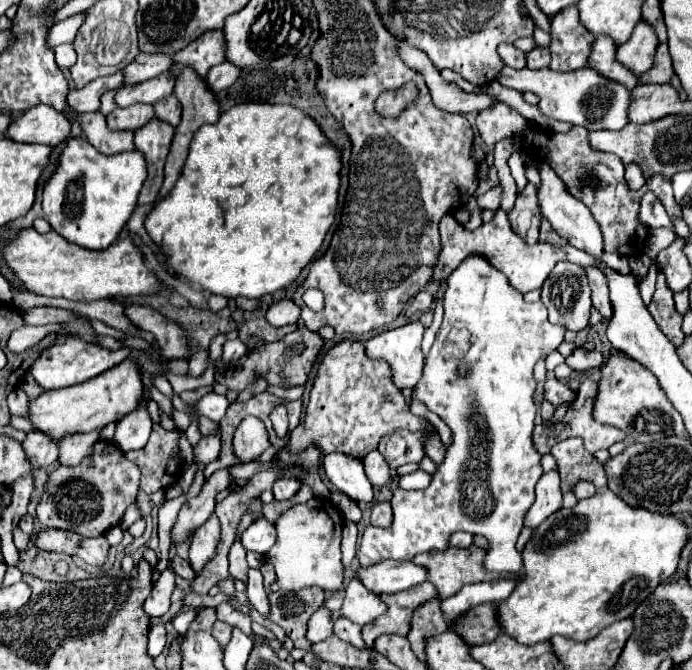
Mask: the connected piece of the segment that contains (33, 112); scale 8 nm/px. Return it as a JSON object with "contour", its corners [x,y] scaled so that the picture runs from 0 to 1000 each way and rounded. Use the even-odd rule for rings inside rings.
{"contour":[[[55,155],[55,161],[43,161],[43,167],[20,176],[6,203],[17,212],[81,218],[101,203],[101,179],[90,167]]]}

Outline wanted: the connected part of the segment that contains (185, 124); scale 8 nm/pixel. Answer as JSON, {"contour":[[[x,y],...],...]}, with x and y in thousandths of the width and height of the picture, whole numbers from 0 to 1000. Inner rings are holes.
{"contour":[[[266,101],[260,116],[254,119],[254,131],[251,131],[251,143],[257,146],[257,152],[263,155],[263,182],[260,188],[254,191],[254,200],[251,200],[251,209],[249,209],[249,221],[246,221],[246,230],[243,230],[243,239],[240,239],[240,251],[237,251],[237,275],[234,275],[234,287],[228,296],[237,296],[254,275],[260,257],[263,257],[263,248],[266,248],[266,239],[272,233],[272,221],[275,221],[275,212],[277,212],[277,203],[280,197],[295,188],[295,185],[309,185],[315,176],[318,176],[318,158],[315,152],[309,149],[309,140],[301,134],[298,122],[292,116],[286,116],[286,110],[280,110],[275,101]]]}

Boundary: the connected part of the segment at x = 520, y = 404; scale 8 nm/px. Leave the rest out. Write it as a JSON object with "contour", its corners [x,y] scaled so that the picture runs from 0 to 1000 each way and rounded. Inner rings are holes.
{"contour":[[[679,382],[679,388],[671,388],[645,418],[647,430],[645,430],[645,439],[642,439],[642,478],[639,478],[639,487],[630,499],[630,510],[616,534],[616,546],[613,546],[613,561],[607,564],[607,570],[598,576],[598,597],[607,597],[618,606],[618,612],[624,612],[627,618],[633,618],[639,624],[639,630],[653,642],[653,663],[645,669],[645,681],[642,681],[642,690],[633,693],[633,701],[624,707],[624,719],[618,728],[613,731],[569,731],[569,740],[566,740],[566,761],[569,761],[569,779],[564,788],[540,788],[540,785],[532,785],[526,791],[526,800],[523,800],[523,815],[517,818],[514,830],[520,836],[520,845],[535,845],[535,842],[546,842],[552,836],[595,836],[604,824],[621,824],[621,821],[642,821],[649,815],[650,797],[662,794],[662,791],[671,791],[671,794],[679,794],[679,797],[697,797],[707,809],[707,821],[698,837],[698,843],[702,849],[711,852],[725,854],[751,854],[754,848],[754,833],[751,833],[751,824],[743,818],[746,812],[746,803],[754,791],[754,779],[757,779],[757,767],[760,761],[769,755],[772,749],[772,725],[775,719],[780,716],[780,710],[786,707],[783,704],[783,696],[780,696],[780,678],[777,672],[772,669],[772,657],[769,657],[769,642],[772,642],[772,624],[775,624],[775,603],[772,603],[772,579],[775,579],[775,567],[772,567],[772,543],[792,531],[795,525],[801,525],[812,510],[815,510],[815,496],[818,490],[812,487],[801,487],[792,481],[792,472],[789,472],[789,460],[783,451],[775,451],[775,454],[760,454],[754,448],[754,439],[751,436],[743,436],[743,430],[737,430],[731,424],[731,412],[725,412],[725,406],[720,406],[717,400],[708,400],[708,394],[702,394],[702,388],[691,388],[691,382]]]}

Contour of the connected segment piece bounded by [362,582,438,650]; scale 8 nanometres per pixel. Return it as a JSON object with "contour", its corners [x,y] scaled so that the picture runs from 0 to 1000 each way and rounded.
{"contour":[[[610,869],[598,878],[590,878],[575,887],[552,887],[549,896],[558,901],[558,913],[523,934],[523,955],[529,958],[529,967],[540,967],[540,955],[552,946],[581,946],[592,940],[592,919],[604,901],[613,901],[621,893],[630,893],[630,878],[621,869]]]}

